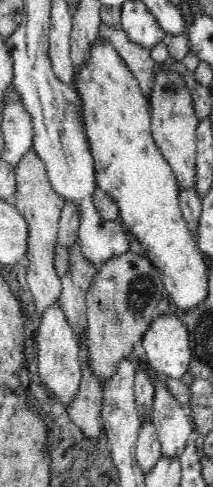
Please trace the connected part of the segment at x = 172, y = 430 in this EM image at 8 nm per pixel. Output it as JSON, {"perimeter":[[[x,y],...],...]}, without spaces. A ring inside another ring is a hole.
{"perimeter":[[[139,346],[131,350],[125,359],[133,363],[135,370],[141,367],[153,385],[152,422],[157,430],[162,454],[181,456],[187,442],[195,436],[189,411],[171,394],[156,370],[149,366]]]}

